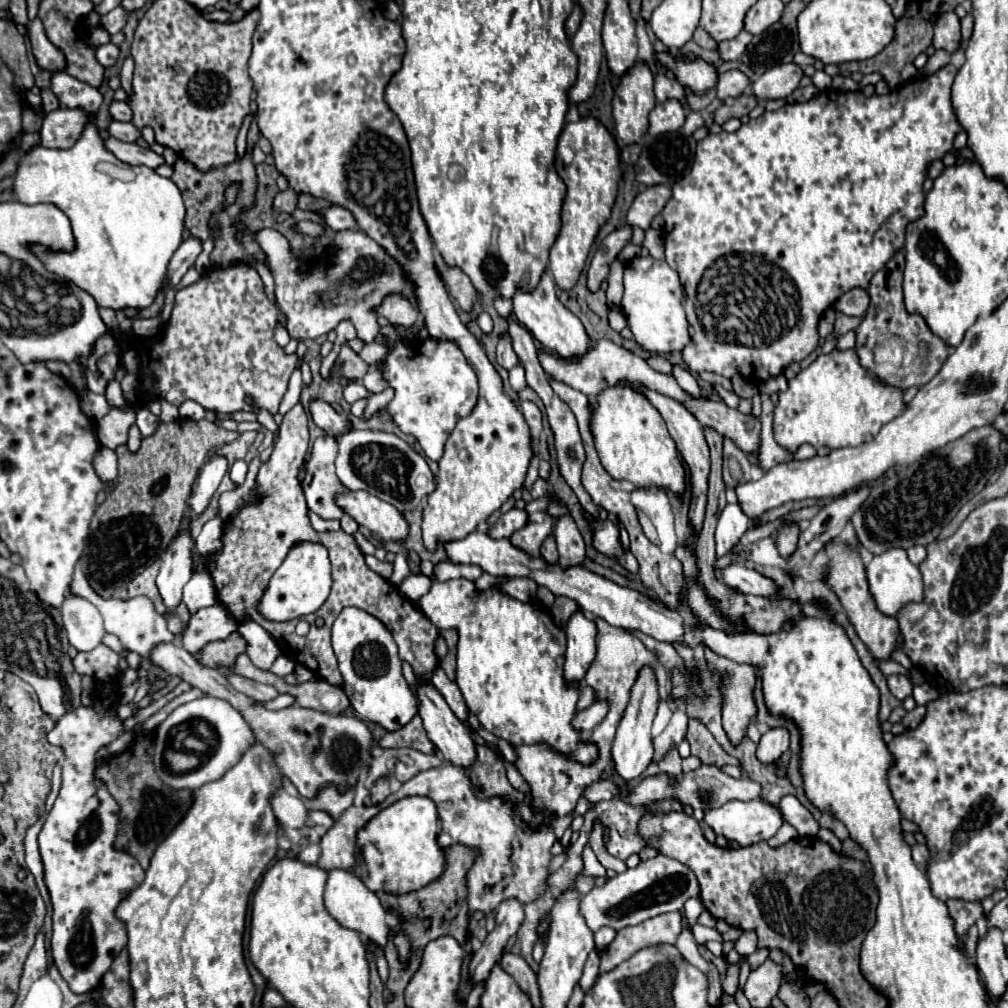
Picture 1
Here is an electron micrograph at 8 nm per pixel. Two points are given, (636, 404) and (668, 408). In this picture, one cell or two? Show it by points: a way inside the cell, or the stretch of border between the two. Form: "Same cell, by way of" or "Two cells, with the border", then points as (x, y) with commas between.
Two cells, with the border (618, 385), (631, 387), (635, 392), (643, 394), (659, 411), (661, 418), (663, 418), (667, 425), (671, 438), (677, 445), (677, 450), (685, 466)

